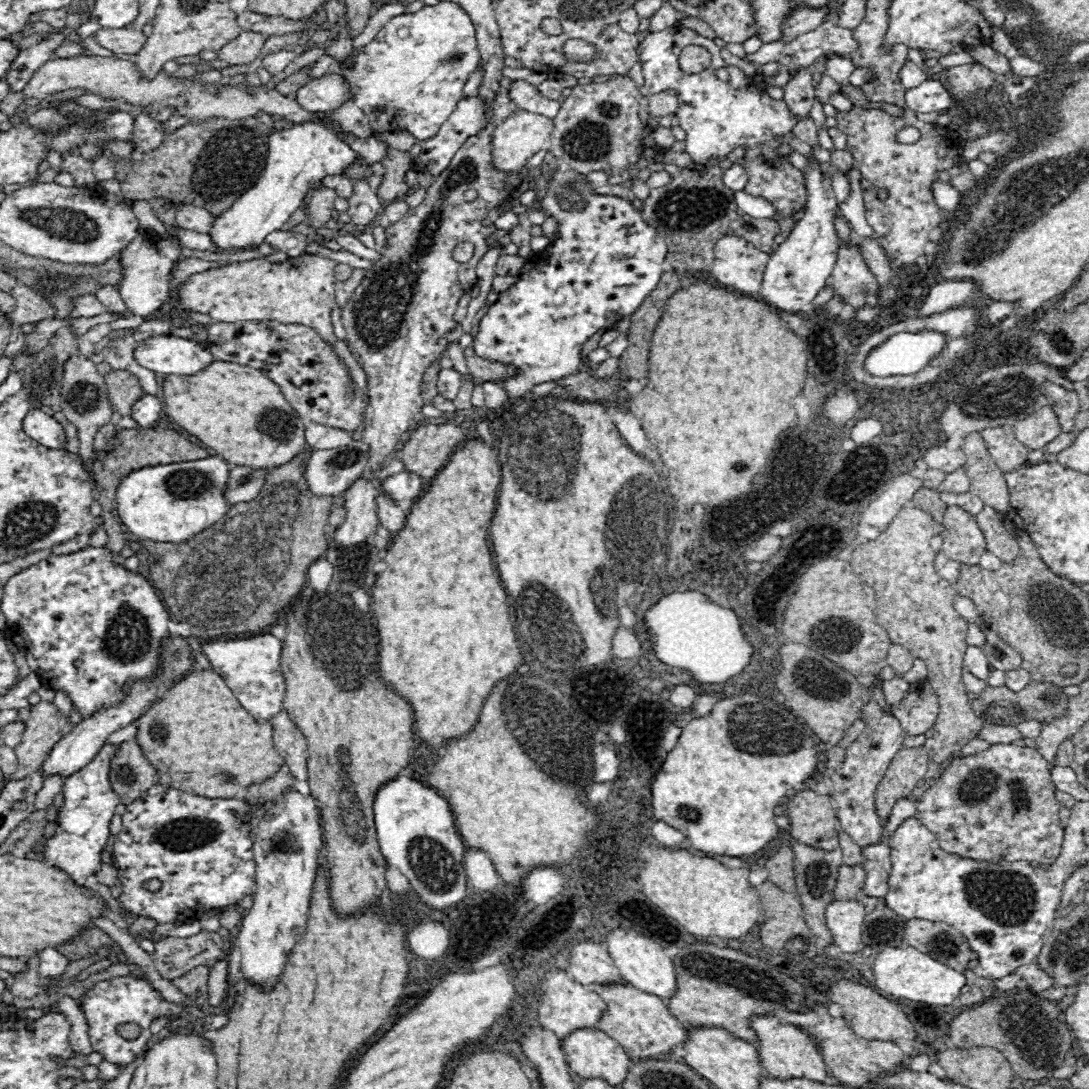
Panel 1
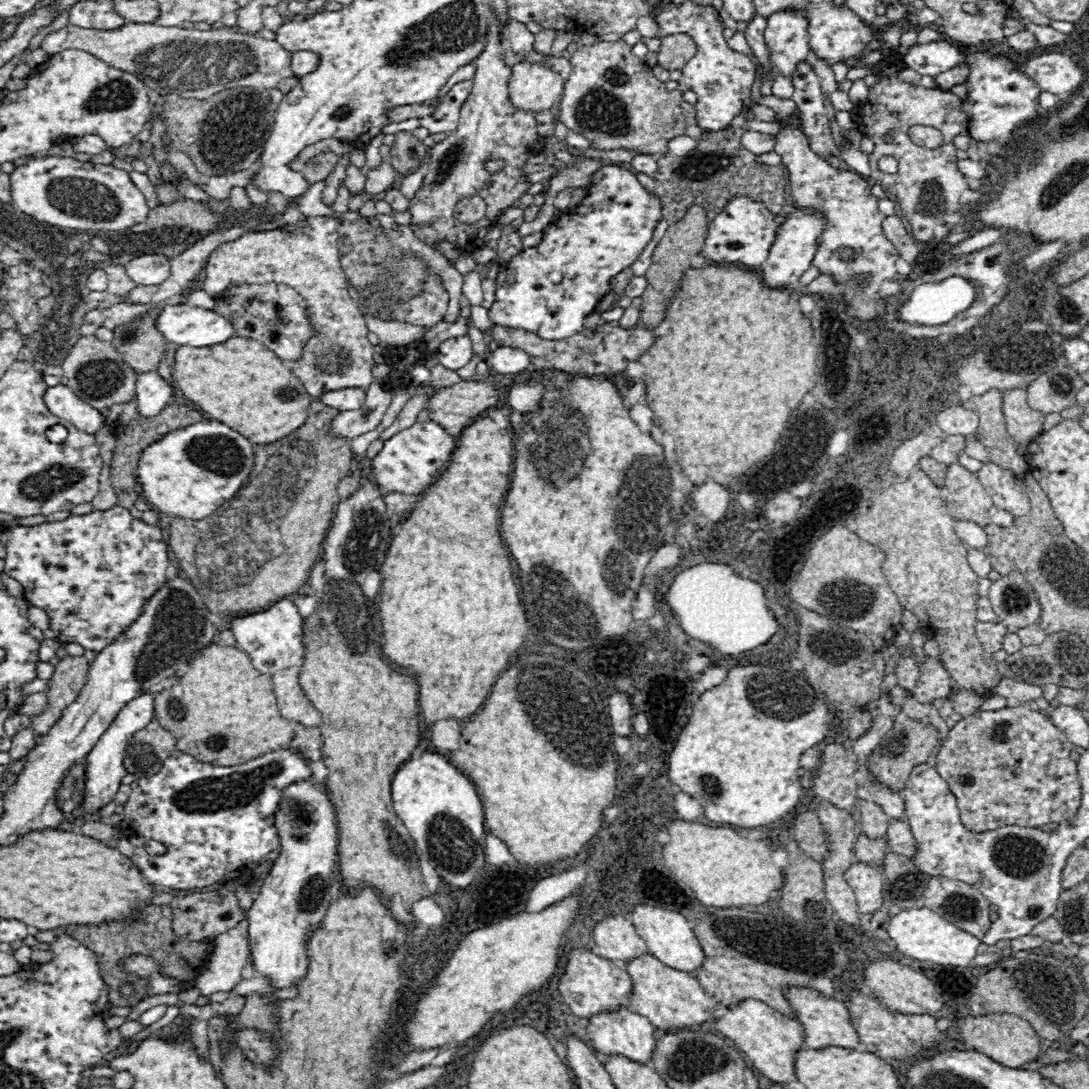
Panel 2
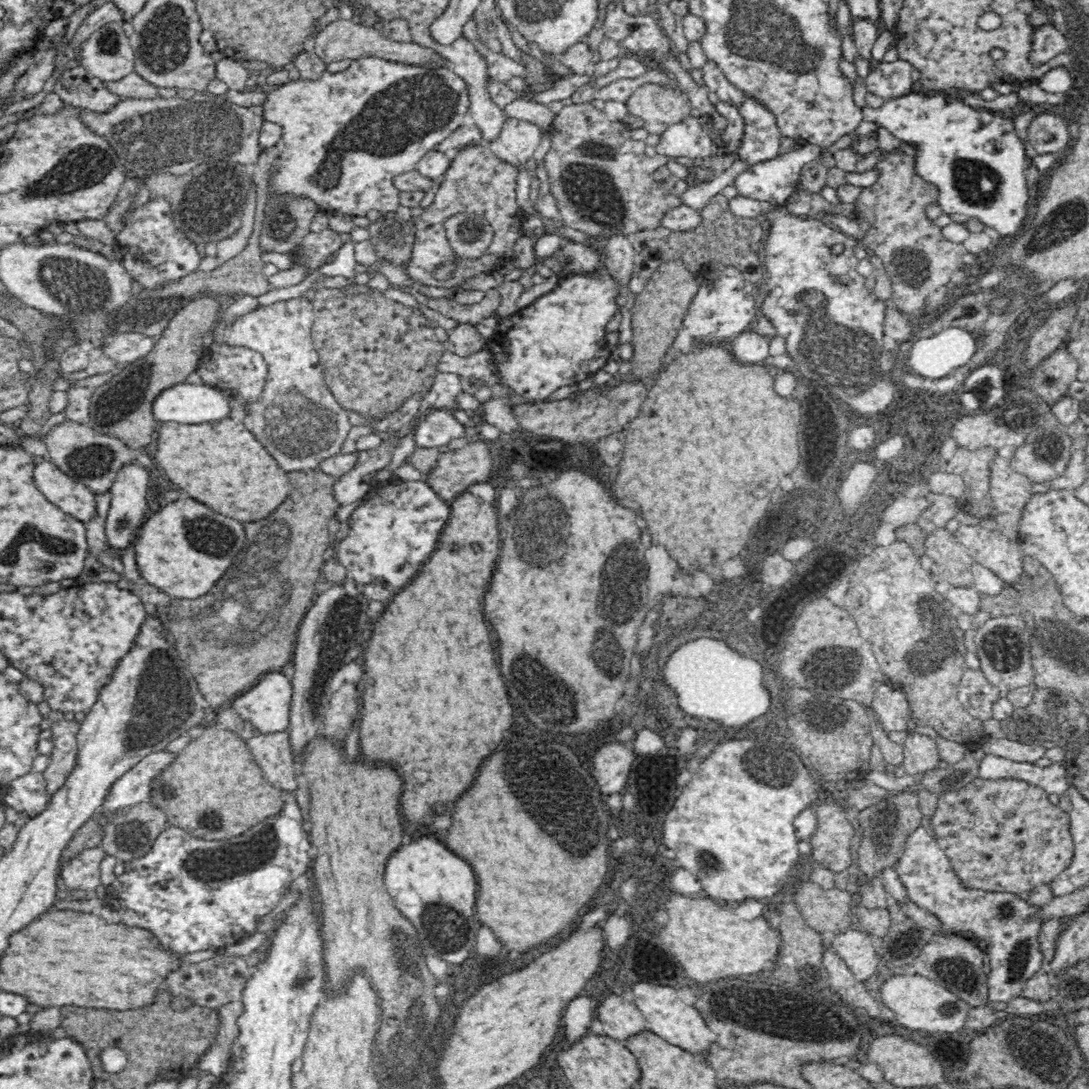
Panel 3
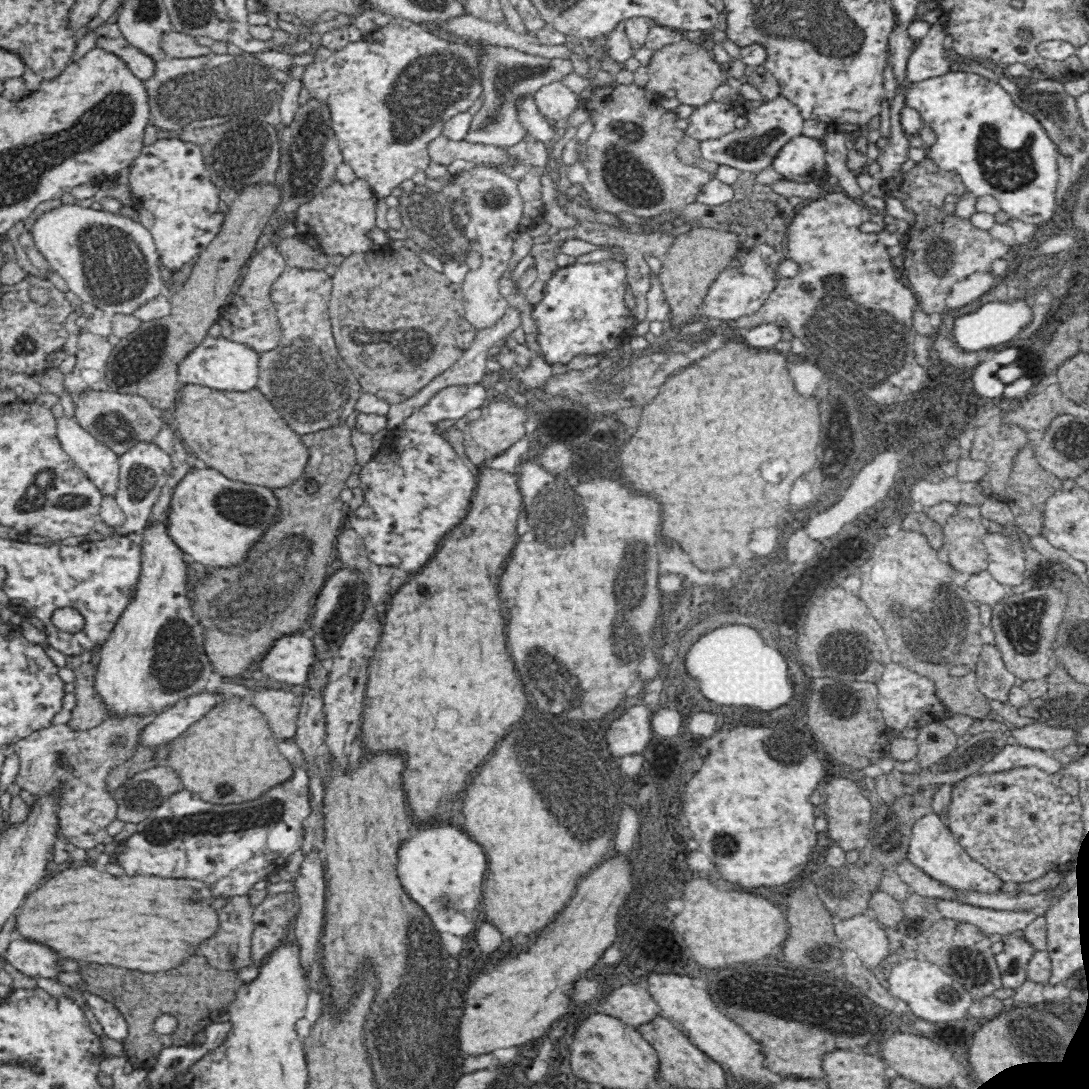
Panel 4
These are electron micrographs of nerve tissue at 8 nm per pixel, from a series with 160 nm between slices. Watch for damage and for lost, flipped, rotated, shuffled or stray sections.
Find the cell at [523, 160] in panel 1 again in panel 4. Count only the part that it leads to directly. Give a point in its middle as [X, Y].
[556, 101]

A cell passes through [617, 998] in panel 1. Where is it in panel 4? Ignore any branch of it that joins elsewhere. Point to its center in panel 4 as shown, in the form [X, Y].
[682, 1064]

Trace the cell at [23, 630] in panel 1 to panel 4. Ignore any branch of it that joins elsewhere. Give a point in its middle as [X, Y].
[98, 578]

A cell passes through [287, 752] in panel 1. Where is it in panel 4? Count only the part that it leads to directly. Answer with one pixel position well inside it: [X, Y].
[281, 708]

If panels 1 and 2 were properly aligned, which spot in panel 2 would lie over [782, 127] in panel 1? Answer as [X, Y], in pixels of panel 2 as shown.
[784, 86]

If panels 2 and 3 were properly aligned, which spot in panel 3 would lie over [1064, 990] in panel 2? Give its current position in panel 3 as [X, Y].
[1052, 1049]

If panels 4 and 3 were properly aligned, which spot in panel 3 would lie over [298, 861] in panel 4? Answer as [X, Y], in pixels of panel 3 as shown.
[295, 898]

